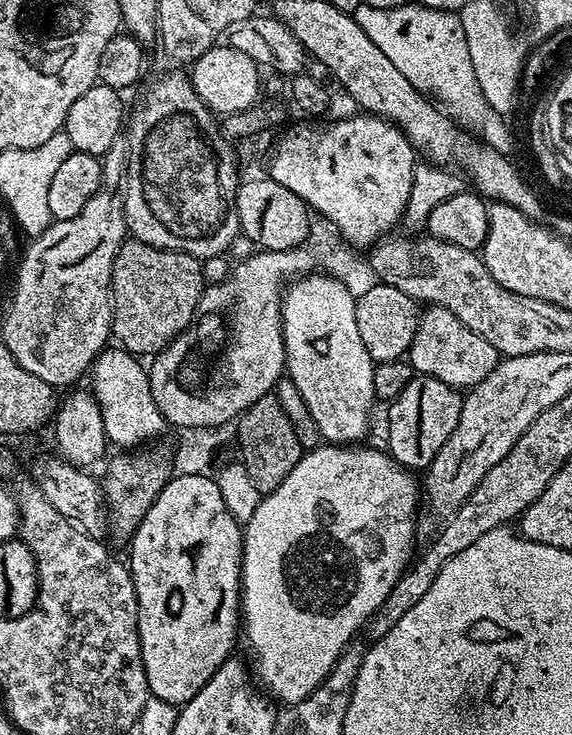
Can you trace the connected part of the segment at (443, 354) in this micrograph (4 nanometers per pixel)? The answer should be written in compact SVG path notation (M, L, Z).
M428 306L420 313L420 325L406 359L419 375L433 376L457 390L469 390L482 382L502 357L490 342L486 342L486 338L474 334L470 326L462 326L450 310Z

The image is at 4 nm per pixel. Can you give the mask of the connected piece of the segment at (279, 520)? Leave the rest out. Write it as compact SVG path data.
M324 442L319 447L305 451L298 464L294 466L290 474L286 475L285 481L260 500L261 504L253 510L248 524L246 520L242 528L244 533L244 561L240 567L242 632L243 635L244 632L248 635L248 644L252 647L253 658L256 659L254 672L259 683L277 701L284 700L282 702L285 705L296 704L299 700L307 698L331 674L332 667L336 664L340 652L353 641L359 633L356 631L359 628L361 631L377 609L382 607L390 590L394 590L398 578L404 576L414 560L412 547L416 544L416 480L412 476L415 475L409 469L401 466L398 461L392 459L387 451L381 450L379 452L376 448L360 447L364 446L341 446Z

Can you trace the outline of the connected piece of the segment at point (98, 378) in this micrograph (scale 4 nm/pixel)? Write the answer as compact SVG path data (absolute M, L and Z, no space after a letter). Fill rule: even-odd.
M119 346L105 347L97 356L90 369L92 376L91 391L102 410L102 422L108 435L109 445L120 450L132 450L137 446L147 445L163 428L166 428L164 415L154 402L154 394L150 394L150 378L148 368L130 352Z

